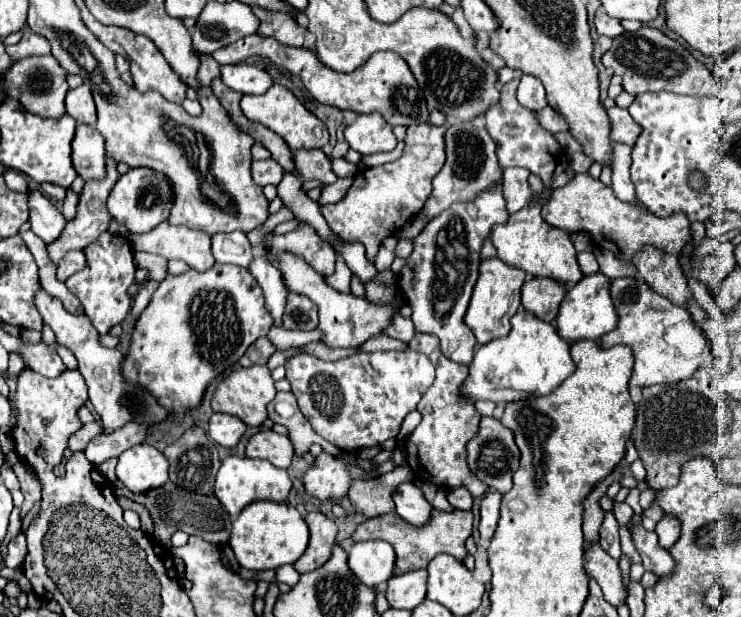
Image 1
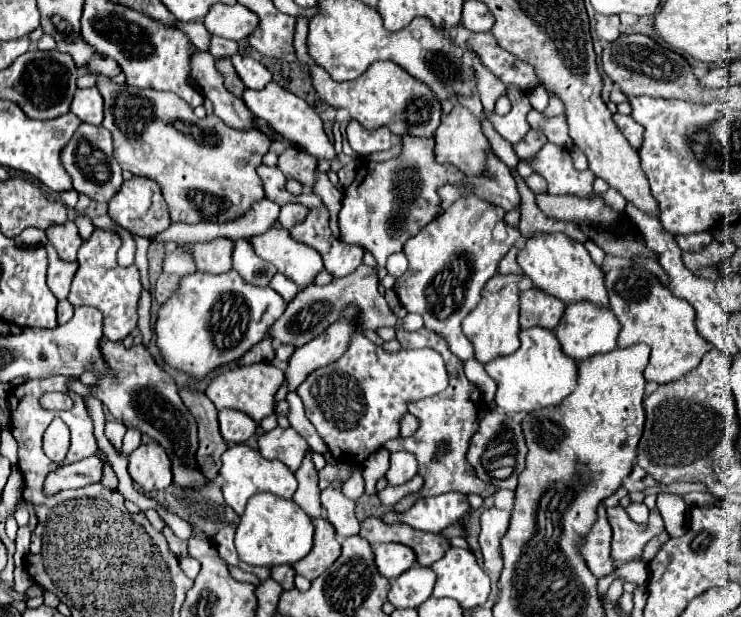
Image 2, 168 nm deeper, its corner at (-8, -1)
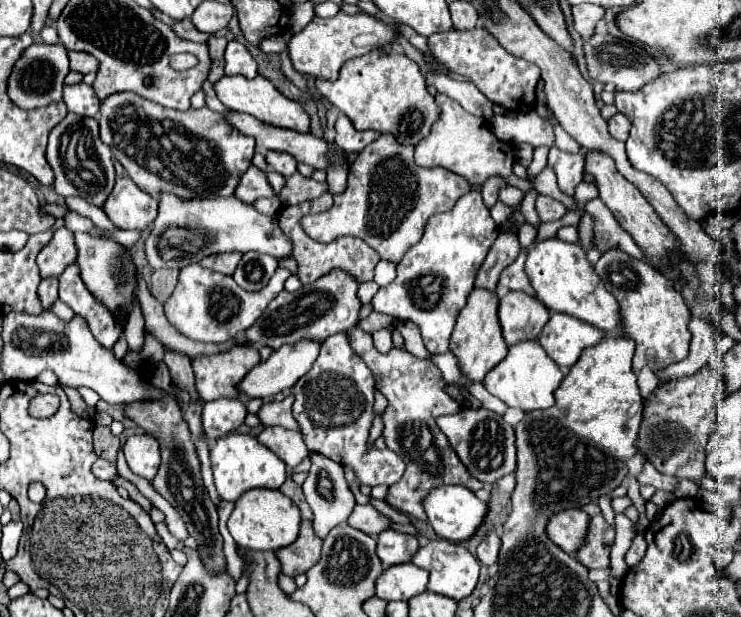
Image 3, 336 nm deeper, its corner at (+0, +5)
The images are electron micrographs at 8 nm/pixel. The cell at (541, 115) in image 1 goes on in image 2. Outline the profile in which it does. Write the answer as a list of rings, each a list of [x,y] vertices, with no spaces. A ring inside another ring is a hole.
[[[530,110],[528,116],[526,116],[528,124],[532,128],[540,128],[540,132],[544,132],[544,136],[548,138],[548,142],[554,142],[566,150],[572,150],[574,144],[568,136],[568,126],[566,126],[566,120],[564,116],[542,116],[538,110]]]

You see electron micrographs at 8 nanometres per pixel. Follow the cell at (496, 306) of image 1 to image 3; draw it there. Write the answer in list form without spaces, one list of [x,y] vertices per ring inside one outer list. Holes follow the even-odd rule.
[[[472,290],[466,306],[460,310],[456,326],[450,336],[450,352],[456,356],[460,364],[460,372],[470,382],[482,382],[484,376],[506,358],[508,346],[502,338],[500,322],[498,322],[498,298],[488,290]]]

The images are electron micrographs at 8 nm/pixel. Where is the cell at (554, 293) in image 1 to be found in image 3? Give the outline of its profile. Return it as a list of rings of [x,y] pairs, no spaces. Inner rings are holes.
[[[506,292],[498,300],[498,318],[508,346],[534,340],[548,322],[548,316],[550,312],[542,302],[524,292]]]

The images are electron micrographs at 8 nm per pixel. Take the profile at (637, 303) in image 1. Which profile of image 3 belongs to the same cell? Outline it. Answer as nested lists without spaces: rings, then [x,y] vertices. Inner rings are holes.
[[[622,250],[604,252],[600,260],[594,264],[594,270],[606,286],[606,290],[620,304],[622,324],[626,332],[624,336],[636,342],[634,370],[648,366],[656,372],[686,358],[690,342],[690,310],[684,304],[682,294],[676,292],[672,284],[664,276],[660,276],[658,270],[648,266],[644,260],[624,254]]]

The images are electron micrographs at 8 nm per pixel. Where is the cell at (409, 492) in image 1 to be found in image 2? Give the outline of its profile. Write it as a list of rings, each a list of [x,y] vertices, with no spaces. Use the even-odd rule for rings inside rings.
[[[448,492],[440,496],[426,496],[414,502],[412,508],[404,512],[392,511],[382,516],[387,524],[410,524],[422,532],[442,532],[444,528],[456,524],[460,518],[468,518],[470,506],[464,494]]]

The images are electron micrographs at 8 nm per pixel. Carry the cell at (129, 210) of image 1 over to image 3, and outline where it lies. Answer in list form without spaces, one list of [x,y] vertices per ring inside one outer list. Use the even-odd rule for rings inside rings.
[[[130,178],[116,180],[116,186],[104,204],[106,216],[122,230],[148,228],[156,218],[156,210],[158,200],[140,190]]]

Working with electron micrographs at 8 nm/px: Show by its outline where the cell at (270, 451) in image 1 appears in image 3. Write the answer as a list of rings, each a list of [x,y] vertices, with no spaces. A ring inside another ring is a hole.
[[[266,426],[258,434],[258,440],[274,454],[278,454],[278,458],[282,458],[288,468],[298,466],[308,456],[308,448],[304,446],[300,432],[286,430],[282,426]]]

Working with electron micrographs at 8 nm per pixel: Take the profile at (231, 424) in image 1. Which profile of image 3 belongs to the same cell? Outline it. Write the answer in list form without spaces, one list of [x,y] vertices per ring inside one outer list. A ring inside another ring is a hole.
[[[218,398],[206,402],[202,410],[202,422],[208,440],[236,432],[244,424],[246,414],[246,406],[240,398]]]

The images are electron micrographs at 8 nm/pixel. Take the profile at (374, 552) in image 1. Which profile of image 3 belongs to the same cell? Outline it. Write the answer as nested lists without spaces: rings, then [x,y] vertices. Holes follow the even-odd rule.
[[[386,530],[378,536],[378,558],[382,560],[384,568],[408,562],[416,550],[420,548],[418,538],[412,534],[404,534],[398,530]]]

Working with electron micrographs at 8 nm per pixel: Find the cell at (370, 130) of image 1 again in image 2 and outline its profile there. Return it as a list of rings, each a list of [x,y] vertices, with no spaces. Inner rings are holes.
[[[350,120],[346,128],[346,138],[358,156],[368,156],[392,148],[392,132],[388,128],[368,130],[356,120]]]

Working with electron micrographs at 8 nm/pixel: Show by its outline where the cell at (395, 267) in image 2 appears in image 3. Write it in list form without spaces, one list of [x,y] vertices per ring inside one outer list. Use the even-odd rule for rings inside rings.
[[[380,260],[376,266],[376,274],[374,274],[374,282],[378,286],[388,286],[392,280],[396,278],[396,264]]]

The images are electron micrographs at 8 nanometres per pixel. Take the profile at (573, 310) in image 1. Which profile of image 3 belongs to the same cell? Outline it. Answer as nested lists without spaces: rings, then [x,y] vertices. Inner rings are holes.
[[[554,312],[548,324],[542,328],[538,342],[560,368],[572,368],[582,350],[586,346],[598,344],[602,336],[604,334],[592,324],[576,320],[568,314]]]

